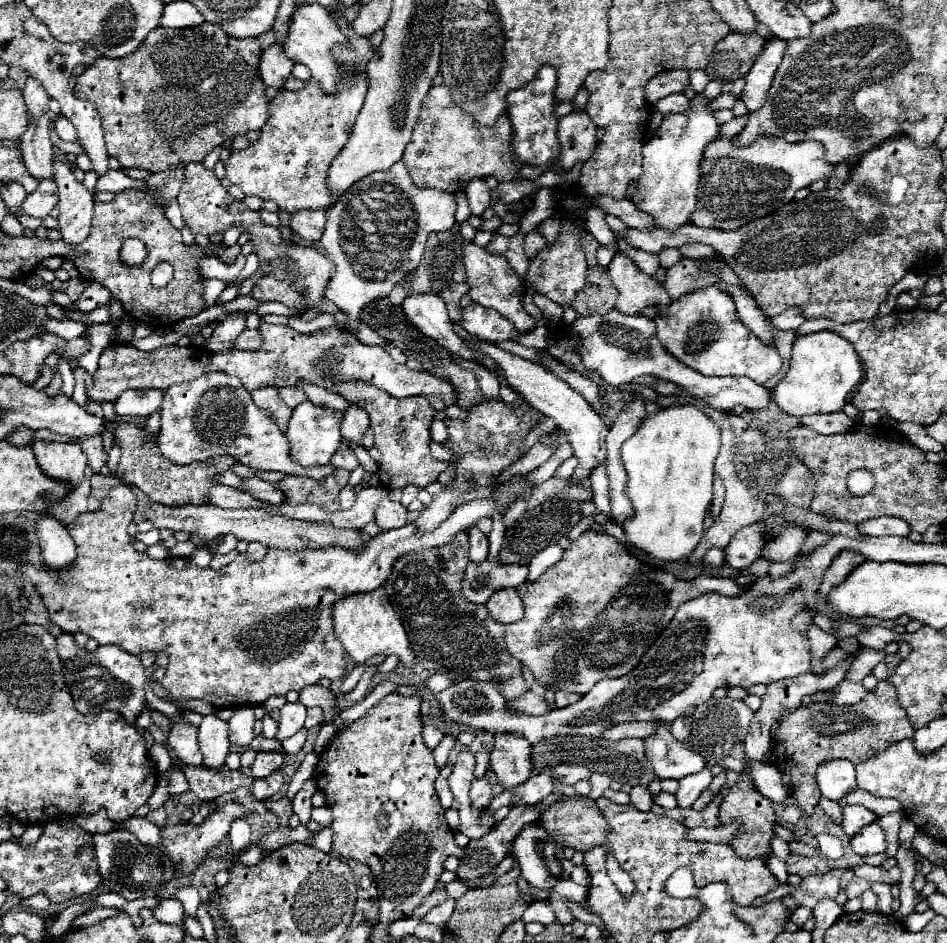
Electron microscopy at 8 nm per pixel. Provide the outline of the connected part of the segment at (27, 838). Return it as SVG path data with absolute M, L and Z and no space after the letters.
M40 825L28 826L24 834L17 839L17 842L21 846L30 846L30 844L33 844L34 842L36 842L36 840L38 840L41 834L42 827Z

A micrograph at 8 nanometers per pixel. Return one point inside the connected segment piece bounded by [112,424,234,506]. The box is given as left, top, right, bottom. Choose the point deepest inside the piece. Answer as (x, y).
(141, 465)

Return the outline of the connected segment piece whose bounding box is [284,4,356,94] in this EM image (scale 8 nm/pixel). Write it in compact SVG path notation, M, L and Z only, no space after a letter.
M304 4L304 6L296 8L296 12L292 16L290 32L288 32L288 38L284 44L284 52L294 62L308 66L314 80L318 80L320 88L326 94L336 94L344 84L352 84L354 74L356 74L354 66L344 66L338 62L338 58L334 58L332 48L346 46L346 44L348 44L346 34L342 34L342 30L338 28L338 24L334 22L334 18L330 16L330 12L326 8L322 8L320 4Z

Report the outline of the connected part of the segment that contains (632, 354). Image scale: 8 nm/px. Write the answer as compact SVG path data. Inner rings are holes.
M612 310L604 316L578 318L576 324L572 326L556 328L556 334L560 338L570 334L568 338L574 344L574 348L580 352L584 368L596 370L612 386L620 386L624 382L632 382L642 374L650 374L682 386L690 396L700 398L708 406L724 412L734 410L734 406L744 406L748 410L764 410L772 402L772 394L764 386L756 384L746 376L724 376L724 378L702 376L700 372L678 362L670 352L664 350L664 346L656 336L654 320L646 316L626 316Z

